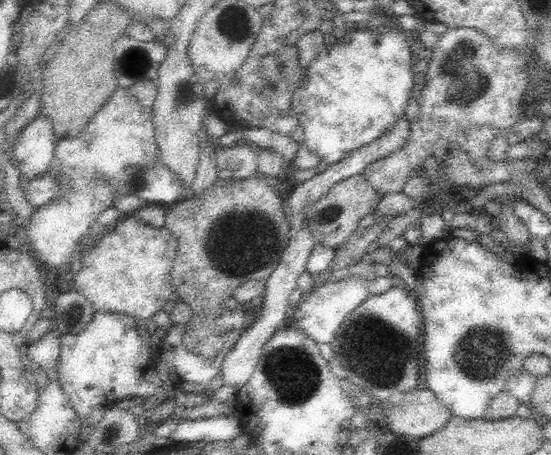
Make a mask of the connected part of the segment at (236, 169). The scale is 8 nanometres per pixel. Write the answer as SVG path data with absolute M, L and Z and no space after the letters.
M245 142L232 147L219 146L216 164L218 176L223 179L250 177L257 172L256 149Z

